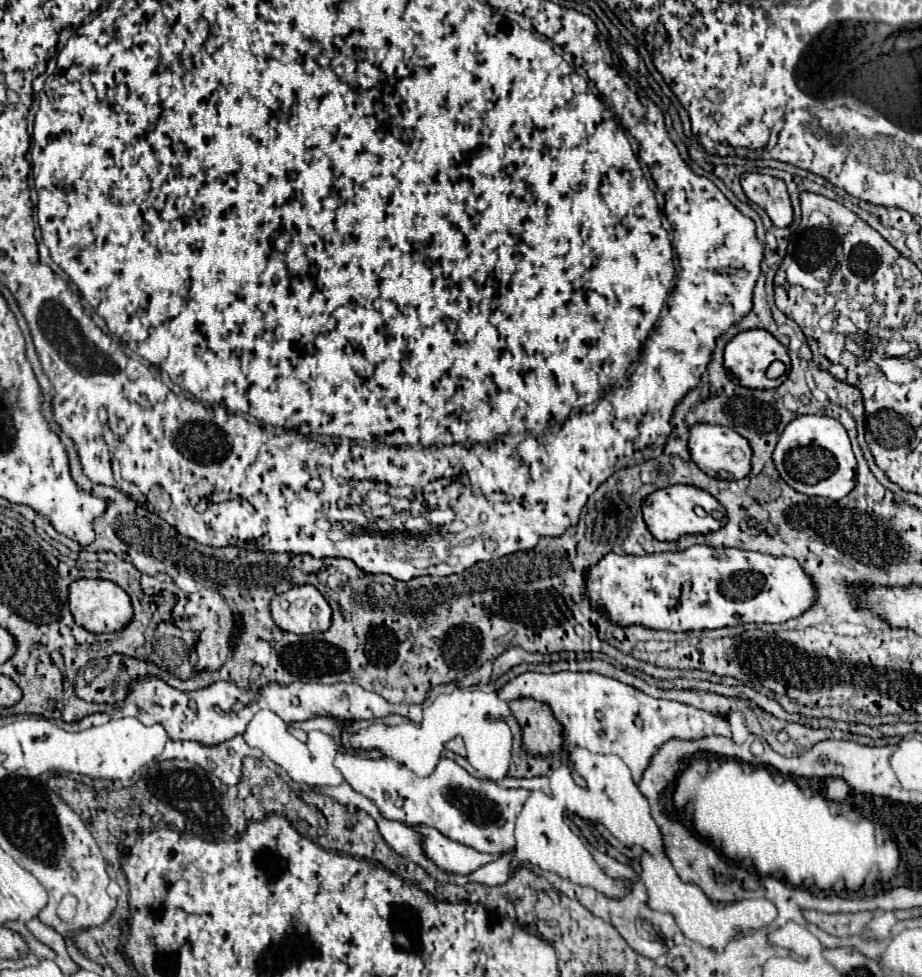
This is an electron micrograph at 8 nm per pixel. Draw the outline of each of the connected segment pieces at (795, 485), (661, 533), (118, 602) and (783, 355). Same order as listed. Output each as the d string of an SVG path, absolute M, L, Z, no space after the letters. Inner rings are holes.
M799 416L781 434L773 452L775 466L781 478L797 492L809 496L825 496L841 500L857 484L857 460L851 450L851 440L841 422L829 416Z
M675 484L675 486L667 486L661 488L653 494L649 494L643 502L643 518L645 524L649 528L649 532L657 538L657 540L679 540L681 536L687 534L711 534L717 532L719 528L725 526L727 516L725 516L725 508L719 504L717 498L713 498L709 492L695 488L695 486L685 486L685 484ZM695 506L701 506L707 510L707 518L699 518L693 510Z
M79 578L69 584L69 608L75 622L91 632L121 630L131 620L131 600L127 592L111 580L103 578Z
M745 330L745 332L739 332L727 346L725 346L725 370L731 378L731 382L735 382L737 386L745 386L745 388L761 388L761 390L767 390L767 388L777 388L785 382L787 374L777 378L777 380L769 380L767 378L767 366L773 362L773 360L781 360L785 362L787 370L791 368L791 360L789 360L789 354L787 354L787 348L773 336L769 334L767 330Z

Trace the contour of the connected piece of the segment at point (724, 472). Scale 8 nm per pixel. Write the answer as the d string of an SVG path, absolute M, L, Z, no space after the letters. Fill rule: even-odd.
M699 424L691 428L691 438L689 438L689 452L693 462L709 476L719 478L719 480L741 480L751 472L751 456L753 450L749 442L737 434L731 428L725 426L711 426L711 424Z

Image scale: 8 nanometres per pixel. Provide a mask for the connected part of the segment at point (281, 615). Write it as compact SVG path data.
M295 586L271 602L275 624L293 634L325 632L331 626L331 606L313 586Z

